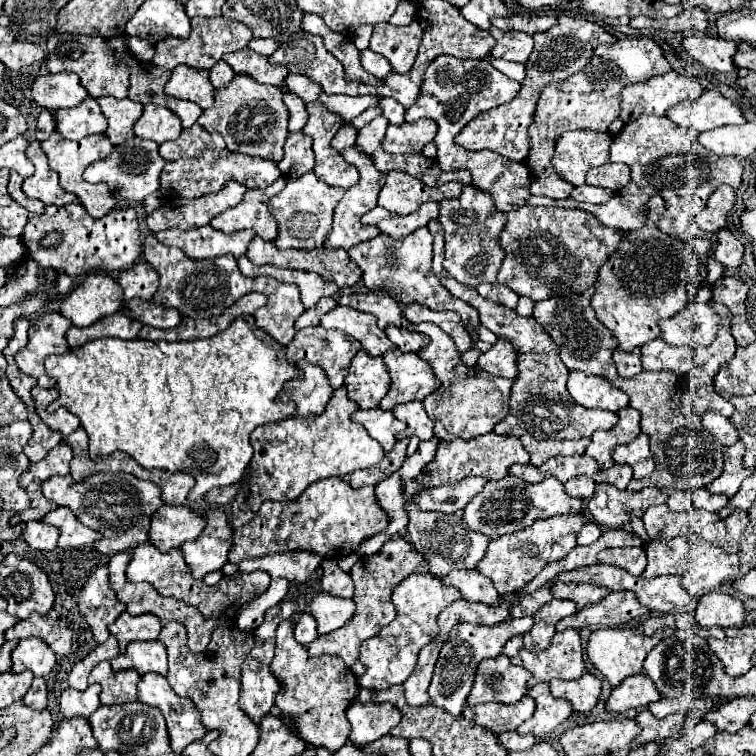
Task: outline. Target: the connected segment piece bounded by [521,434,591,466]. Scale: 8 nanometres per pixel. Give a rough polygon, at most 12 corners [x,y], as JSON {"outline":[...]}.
{"outline":[[521,436],[531,464],[553,456],[585,454],[591,440],[541,440]]}

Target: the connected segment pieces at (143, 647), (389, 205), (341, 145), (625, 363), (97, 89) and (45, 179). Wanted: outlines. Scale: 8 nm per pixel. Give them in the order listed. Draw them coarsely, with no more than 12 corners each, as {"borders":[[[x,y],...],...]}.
{"borders":[[[131,642],[111,660],[115,672],[135,668],[141,676],[167,676],[167,648]],[[389,172],[379,206],[411,214],[423,202],[457,198],[457,182],[429,188],[403,172]],[[341,126],[333,150],[343,152],[355,144],[357,130]],[[641,350],[613,352],[621,378],[643,372]],[[51,34],[47,70],[91,98],[127,98],[129,66],[99,36]],[[39,142],[27,156],[35,174],[23,182],[23,192],[43,204],[65,206],[77,196],[59,186]]]}

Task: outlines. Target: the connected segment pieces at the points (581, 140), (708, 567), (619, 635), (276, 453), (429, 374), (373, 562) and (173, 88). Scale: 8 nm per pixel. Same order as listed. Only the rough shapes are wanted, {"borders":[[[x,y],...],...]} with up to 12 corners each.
{"borders":[[[569,130],[551,164],[583,186],[587,170],[609,162],[609,132]],[[701,536],[651,540],[641,576],[683,576],[699,598],[739,574]],[[629,628],[593,630],[589,662],[615,688],[643,668],[675,628],[653,636]],[[347,388],[321,416],[251,434],[233,530],[265,500],[295,500],[317,480],[385,456],[349,416]],[[399,348],[383,358],[391,388],[379,404],[423,400],[439,384],[431,366]],[[405,538],[351,568],[353,618],[309,644],[351,668],[393,622],[391,592],[429,564]],[[179,64],[165,92],[211,108],[215,88],[209,70]]]}

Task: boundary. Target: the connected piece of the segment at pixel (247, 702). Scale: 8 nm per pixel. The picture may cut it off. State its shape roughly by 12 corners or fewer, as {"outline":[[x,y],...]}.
{"outline":[[281,602],[253,632],[241,666],[241,710],[257,724],[271,712],[279,684],[269,672],[275,628],[297,610]]}

